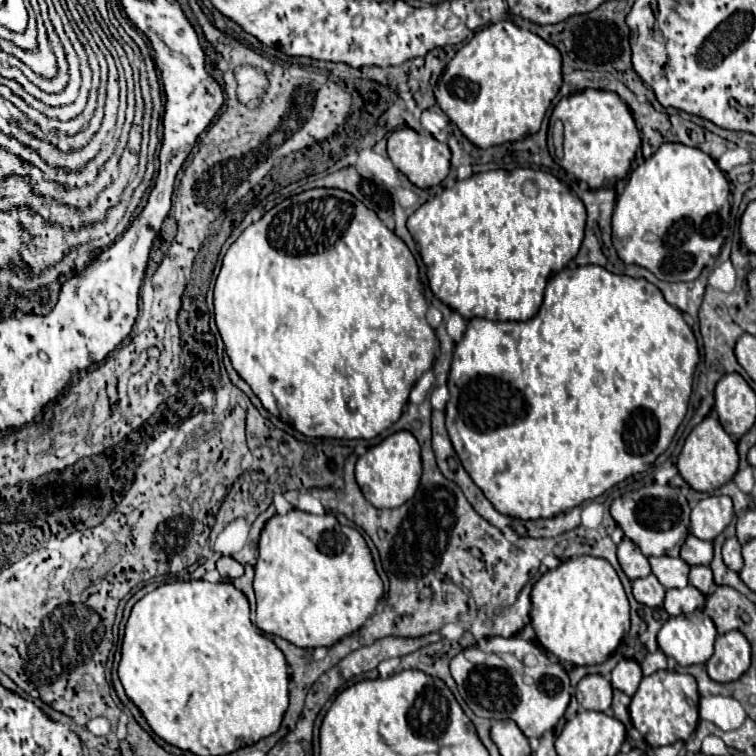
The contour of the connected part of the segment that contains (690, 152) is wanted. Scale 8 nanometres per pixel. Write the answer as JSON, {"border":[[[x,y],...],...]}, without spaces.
{"border":[[[663,143],[643,165],[639,165],[625,191],[617,197],[612,216],[612,241],[625,263],[649,269],[661,281],[693,281],[711,257],[717,257],[729,223],[729,181],[717,163],[701,149],[681,143]]]}

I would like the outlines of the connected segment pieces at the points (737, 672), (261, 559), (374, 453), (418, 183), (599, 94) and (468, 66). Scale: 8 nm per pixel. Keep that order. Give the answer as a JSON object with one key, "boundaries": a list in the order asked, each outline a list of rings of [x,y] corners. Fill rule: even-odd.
{"boundaries":[[[[739,631],[719,635],[715,641],[715,653],[705,663],[713,681],[731,683],[737,681],[751,663],[751,645]]],[[[297,509],[287,515],[271,517],[263,527],[253,588],[257,597],[257,627],[303,649],[331,647],[343,637],[355,633],[375,611],[377,601],[383,595],[383,581],[379,579],[371,551],[357,529],[339,525],[329,513],[319,517]]],[[[397,431],[375,447],[369,447],[367,453],[357,459],[355,479],[373,507],[393,509],[403,505],[415,495],[421,479],[421,449],[417,439],[409,431]]],[[[409,127],[391,133],[391,137],[387,139],[387,153],[389,153],[389,159],[393,161],[393,165],[419,189],[439,185],[449,173],[449,159],[451,159],[449,147],[445,143],[437,141],[435,137],[419,135],[417,131],[413,131]]],[[[585,89],[563,97],[555,105],[549,123],[555,121],[563,123],[563,155],[555,155],[553,135],[549,131],[551,157],[567,173],[575,175],[575,179],[585,181],[591,189],[599,189],[611,179],[625,179],[629,175],[631,161],[635,159],[635,151],[641,145],[641,137],[629,107],[619,95],[613,95],[611,91]]],[[[499,21],[499,23],[493,23],[493,25],[485,27],[485,29],[481,29],[479,33],[475,33],[475,37],[455,53],[455,57],[447,63],[447,67],[445,67],[443,75],[441,75],[441,83],[443,83],[443,85],[437,85],[437,87],[435,87],[435,99],[437,99],[439,107],[443,109],[443,113],[459,127],[459,131],[461,131],[473,145],[485,149],[485,147],[501,145],[501,143],[509,143],[509,141],[521,141],[521,139],[525,139],[527,135],[535,135],[535,133],[539,131],[541,121],[543,121],[543,117],[545,117],[545,111],[549,109],[553,97],[559,93],[559,87],[561,87],[561,53],[559,53],[551,43],[543,41],[539,35],[521,29],[521,27],[513,25],[511,21]]]]}

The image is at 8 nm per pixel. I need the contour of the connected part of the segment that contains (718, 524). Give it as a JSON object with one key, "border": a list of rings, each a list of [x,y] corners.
{"border":[[[727,495],[701,499],[691,511],[691,533],[697,539],[713,541],[733,519],[733,503]]]}

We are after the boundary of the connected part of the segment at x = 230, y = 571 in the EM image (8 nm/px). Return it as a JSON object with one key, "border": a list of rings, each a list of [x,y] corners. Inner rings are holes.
{"border":[[[221,557],[221,559],[217,561],[217,571],[221,573],[223,579],[237,579],[237,577],[243,575],[243,565],[237,563],[237,561],[231,559],[231,557]]]}

